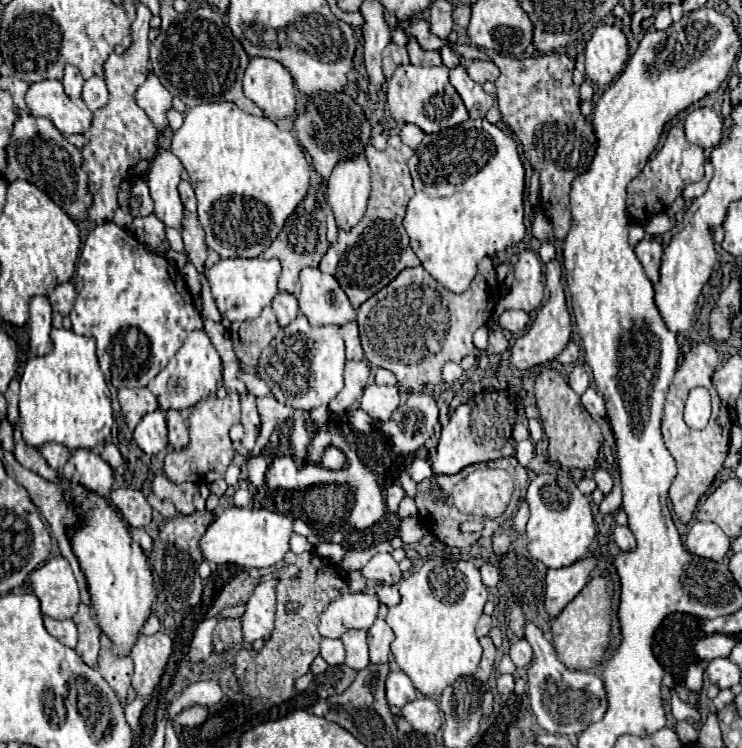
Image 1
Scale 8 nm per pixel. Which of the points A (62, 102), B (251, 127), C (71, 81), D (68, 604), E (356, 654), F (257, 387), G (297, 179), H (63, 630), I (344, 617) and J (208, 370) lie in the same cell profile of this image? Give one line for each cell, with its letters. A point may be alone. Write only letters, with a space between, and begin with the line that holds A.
A
B G
C
D
E
F
H
I
J

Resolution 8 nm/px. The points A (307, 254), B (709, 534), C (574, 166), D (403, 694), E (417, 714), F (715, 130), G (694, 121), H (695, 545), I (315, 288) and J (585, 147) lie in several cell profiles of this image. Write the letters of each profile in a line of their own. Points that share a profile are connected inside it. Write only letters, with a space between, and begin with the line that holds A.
A
B H
C J
D
E
F G
I

